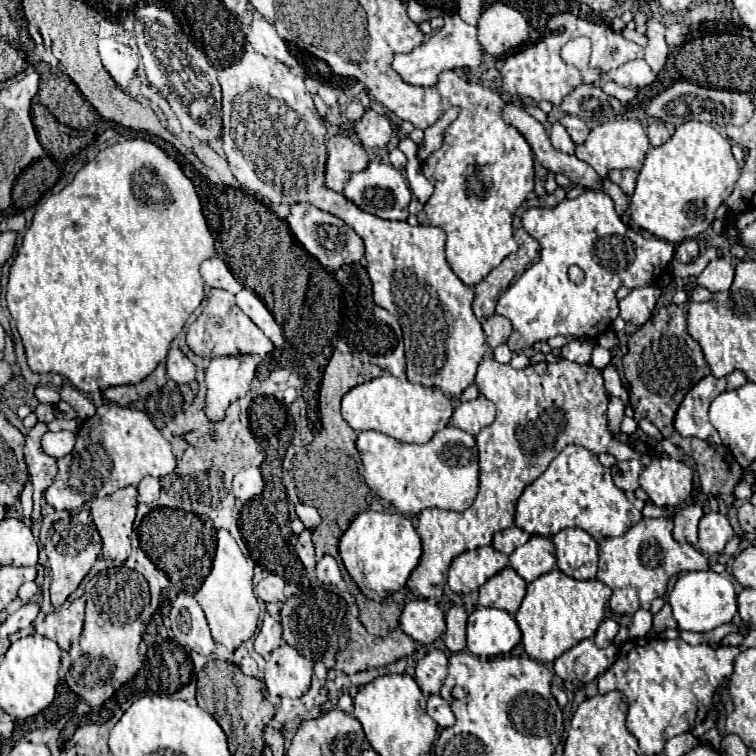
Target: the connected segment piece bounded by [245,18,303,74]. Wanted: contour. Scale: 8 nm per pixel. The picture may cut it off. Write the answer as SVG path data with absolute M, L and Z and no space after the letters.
M255 18L251 24L249 24L249 30L245 34L245 40L253 46L253 50L265 54L265 56L271 56L271 58L277 58L279 62L287 64L287 66L293 66L293 68L299 68L301 74L303 74L303 68L297 64L297 60L289 54L287 50L287 44L285 40L279 38L279 34L275 32L275 28L263 20L263 18Z

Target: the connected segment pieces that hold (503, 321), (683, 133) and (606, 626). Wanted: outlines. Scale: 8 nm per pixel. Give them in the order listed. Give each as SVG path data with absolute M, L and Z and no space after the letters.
M493 314L491 318L483 320L483 332L487 336L487 344L491 348L497 348L511 336L511 322L499 314Z
M697 120L685 122L675 130L675 134L665 144L657 148L649 148L637 178L635 192L631 196L631 226L675 244L695 238L713 224L717 208L721 206L723 200L731 196L731 190L739 174L741 168L731 154L731 144L725 136L719 134L719 130L715 130L707 122L697 122Z
M611 618L603 620L595 632L595 644L599 648L607 648L613 642L613 638L617 636L617 632L619 632L619 624L615 620L611 620Z

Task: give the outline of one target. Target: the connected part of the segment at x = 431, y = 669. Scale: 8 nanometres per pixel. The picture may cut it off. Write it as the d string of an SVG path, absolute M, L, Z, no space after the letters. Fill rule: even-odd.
M441 650L429 652L415 666L415 682L419 684L425 696L439 694L445 676L447 676L447 656Z

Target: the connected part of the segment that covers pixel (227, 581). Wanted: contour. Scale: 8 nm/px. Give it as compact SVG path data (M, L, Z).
M227 530L217 532L217 552L213 558L213 568L211 574L205 578L203 586L195 592L195 600L201 604L207 616L213 640L227 650L237 650L239 644L255 634L259 604L253 594L253 568L247 564L247 558Z

